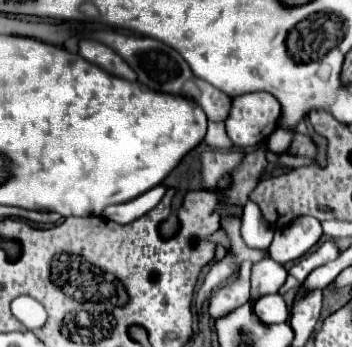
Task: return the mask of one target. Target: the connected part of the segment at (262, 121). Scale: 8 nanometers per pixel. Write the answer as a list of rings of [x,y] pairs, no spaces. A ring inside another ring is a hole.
[[[244,93],[232,99],[226,117],[226,133],[236,147],[252,147],[270,137],[278,127],[282,109],[270,93]]]

